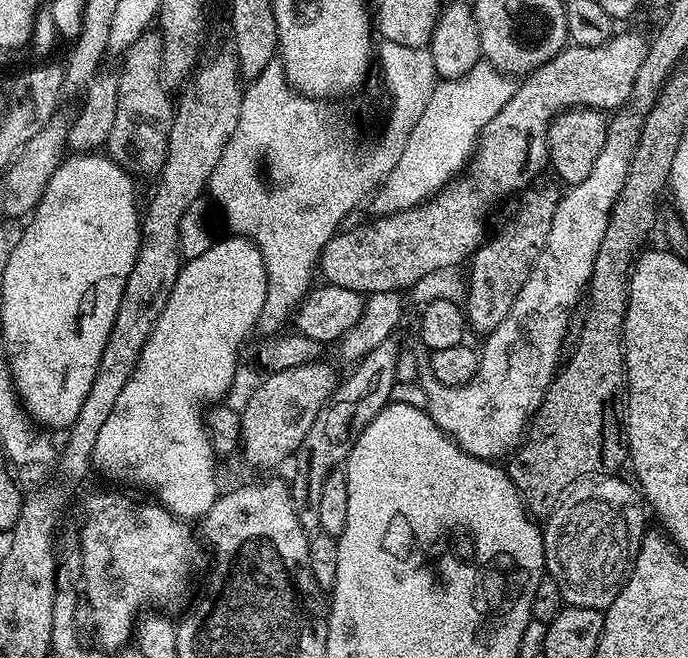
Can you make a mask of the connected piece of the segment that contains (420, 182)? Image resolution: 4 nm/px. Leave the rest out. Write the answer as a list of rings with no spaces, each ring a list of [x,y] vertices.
[[[487,62],[475,64],[462,78],[440,80],[434,94],[430,94],[430,102],[422,118],[418,118],[414,130],[410,130],[410,138],[406,138],[406,150],[402,150],[398,166],[390,170],[384,183],[371,197],[375,215],[391,216],[393,212],[414,208],[448,187],[465,171],[475,153],[480,133],[490,118],[510,102],[516,89],[513,77],[499,72]]]

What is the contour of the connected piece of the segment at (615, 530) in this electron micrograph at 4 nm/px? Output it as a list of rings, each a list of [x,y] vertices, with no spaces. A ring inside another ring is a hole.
[[[613,474],[579,481],[552,509],[546,520],[548,525],[543,525],[544,566],[547,575],[558,586],[560,599],[565,605],[606,610],[614,602],[614,598],[618,598],[622,586],[634,570],[640,543],[646,535],[646,504],[641,493],[631,483],[628,485],[620,478]]]

